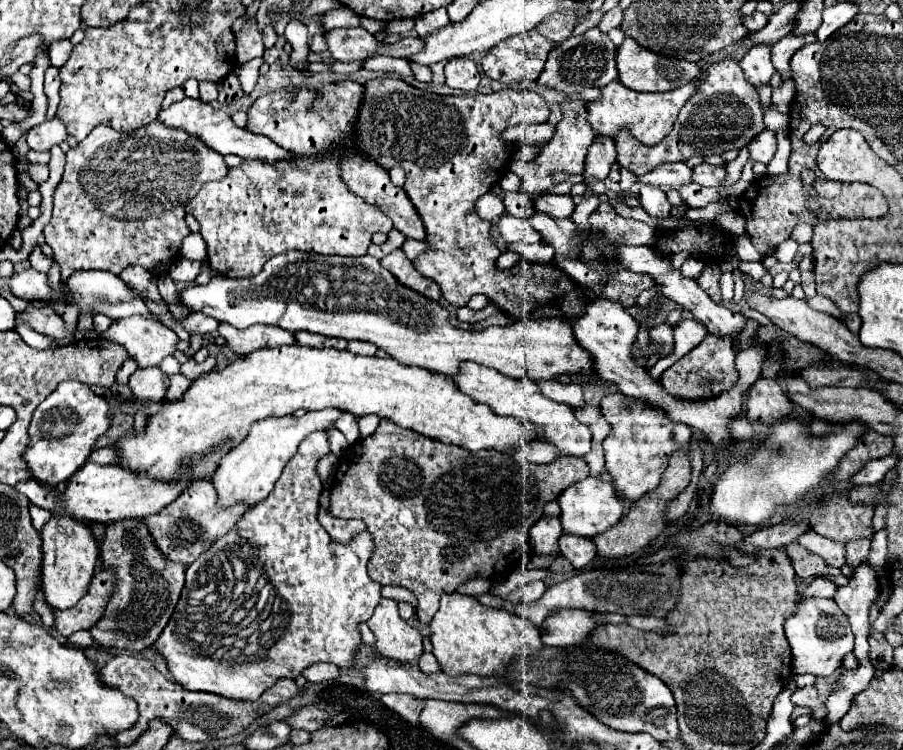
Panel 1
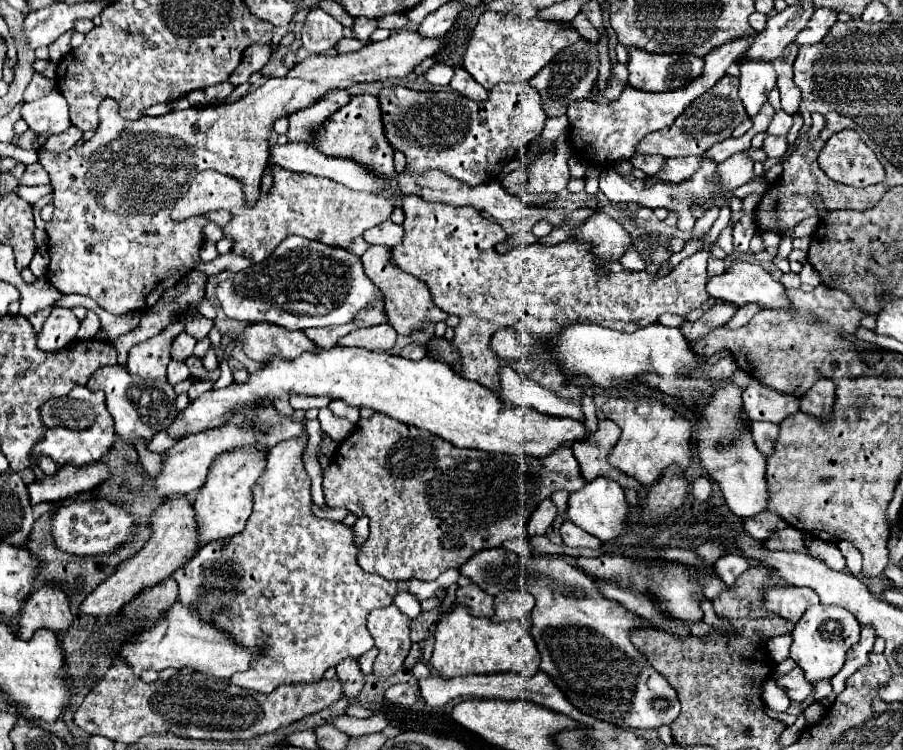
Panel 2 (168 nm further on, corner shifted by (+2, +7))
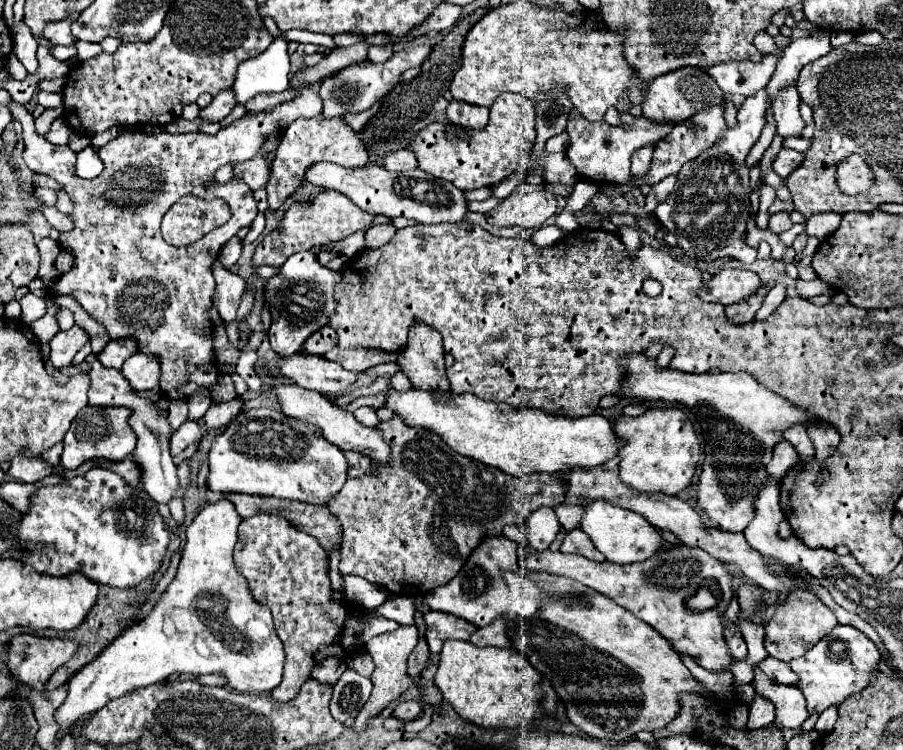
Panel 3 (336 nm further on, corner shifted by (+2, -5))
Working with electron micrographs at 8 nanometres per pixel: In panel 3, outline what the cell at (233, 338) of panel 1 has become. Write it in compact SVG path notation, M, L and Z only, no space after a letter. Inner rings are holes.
M295 353L287 359L281 359L279 371L287 381L297 383L299 387L313 389L321 395L331 393L331 399L349 393L349 387L357 381L355 373L307 353Z

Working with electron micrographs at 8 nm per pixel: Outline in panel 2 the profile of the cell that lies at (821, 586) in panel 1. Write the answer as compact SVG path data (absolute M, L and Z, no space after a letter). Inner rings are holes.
M787 585L767 589L767 609L783 615L785 619L791 619L793 623L797 623L807 607L815 603L819 603L819 595L811 587Z

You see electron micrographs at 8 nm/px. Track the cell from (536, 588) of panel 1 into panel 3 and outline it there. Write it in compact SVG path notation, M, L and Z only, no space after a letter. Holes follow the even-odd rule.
M495 619L495 623L489 623L487 627L481 627L477 629L471 637L469 637L471 643L475 643L477 647L509 647L511 641L507 639L505 631L503 631L503 619Z

